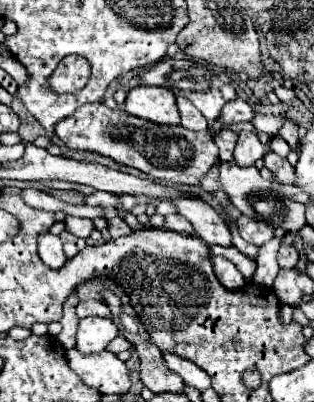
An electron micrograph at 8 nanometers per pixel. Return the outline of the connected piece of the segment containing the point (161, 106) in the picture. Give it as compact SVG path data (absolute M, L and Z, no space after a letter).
M136 86L128 92L124 108L144 120L156 124L180 124L176 98L170 90L158 86Z

